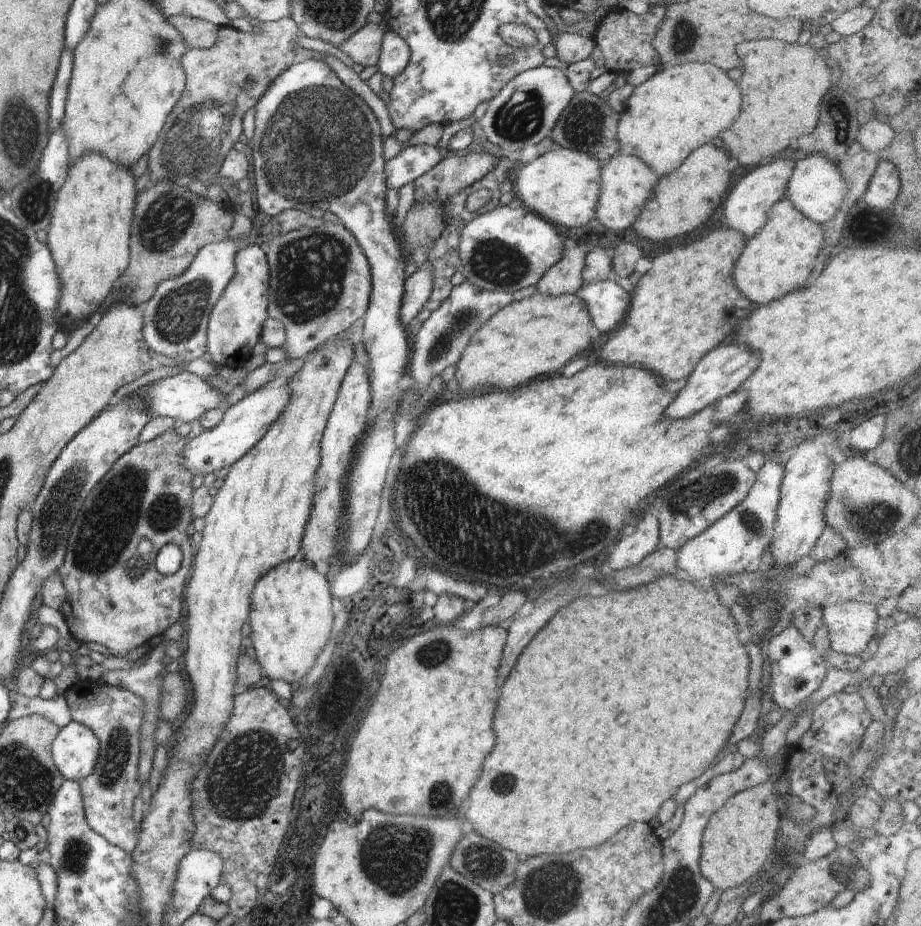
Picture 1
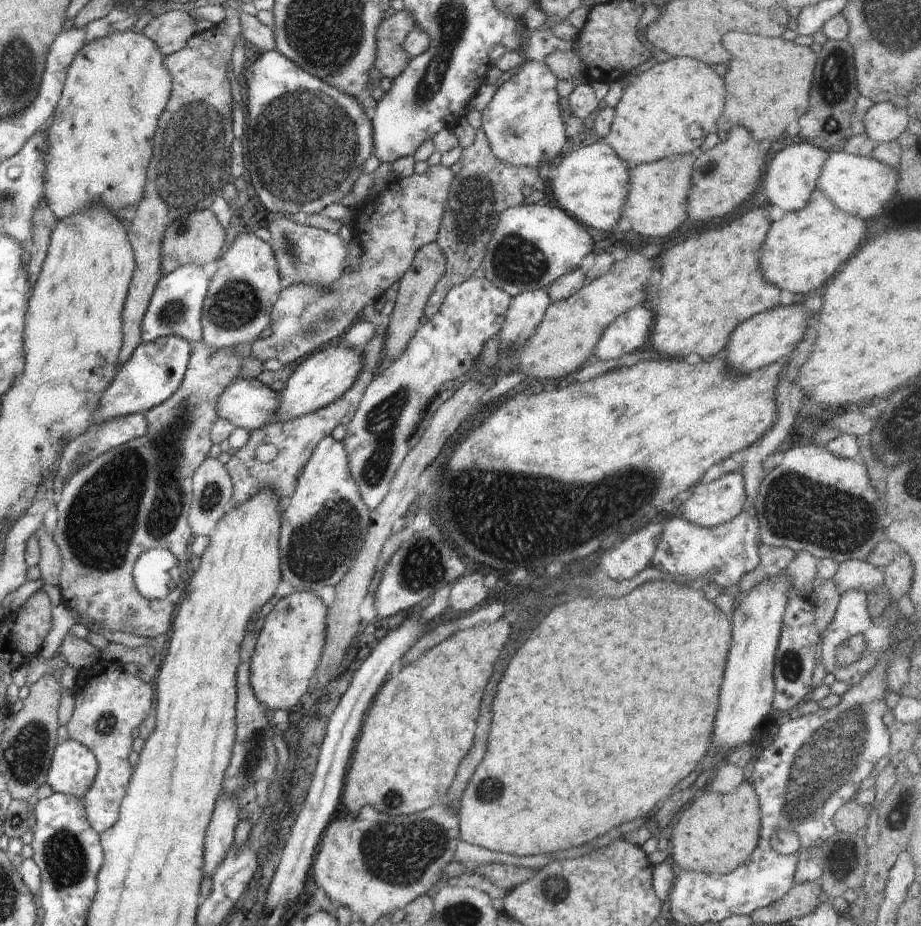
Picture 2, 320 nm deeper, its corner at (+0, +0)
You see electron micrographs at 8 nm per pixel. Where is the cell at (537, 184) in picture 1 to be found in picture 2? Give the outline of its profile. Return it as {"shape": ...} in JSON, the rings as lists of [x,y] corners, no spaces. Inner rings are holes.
{"shape":[[[604,141],[577,147],[570,155],[554,163],[552,192],[556,206],[564,209],[586,227],[608,232],[617,226],[629,191],[630,167]]]}

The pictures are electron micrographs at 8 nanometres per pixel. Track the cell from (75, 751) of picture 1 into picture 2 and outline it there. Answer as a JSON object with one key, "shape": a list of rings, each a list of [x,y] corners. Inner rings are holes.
{"shape":[[[68,739],[55,748],[46,783],[54,793],[82,799],[94,782],[97,768],[94,754],[77,740]]]}

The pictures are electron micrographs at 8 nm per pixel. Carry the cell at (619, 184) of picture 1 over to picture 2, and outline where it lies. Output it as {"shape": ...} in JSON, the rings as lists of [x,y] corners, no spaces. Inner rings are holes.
{"shape":[[[672,155],[656,162],[630,167],[631,183],[622,216],[630,218],[632,230],[648,238],[664,238],[686,222],[693,164],[692,156]]]}

